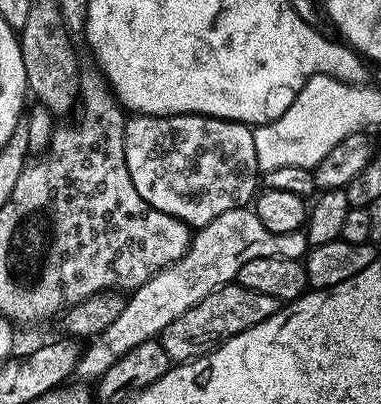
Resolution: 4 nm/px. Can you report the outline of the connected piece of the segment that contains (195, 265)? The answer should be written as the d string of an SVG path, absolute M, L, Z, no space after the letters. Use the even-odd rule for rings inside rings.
M250 208L234 209L225 211L225 215L217 215L213 223L200 225L194 230L191 246L187 248L185 255L181 255L181 259L177 259L169 267L165 267L160 273L153 275L145 283L141 283L141 287L130 290L121 315L117 315L117 320L109 327L105 327L105 331L101 331L98 337L84 348L77 370L78 376L83 376L84 378L80 378L87 383L102 377L105 371L109 371L109 367L113 367L113 363L117 363L117 359L121 359L121 355L125 355L125 351L133 351L137 343L156 340L163 329L169 327L173 319L177 319L177 315L185 315L189 307L197 307L197 303L201 303L205 295L217 291L222 285L232 284L238 278L241 267L249 263L249 259L288 257L297 261L306 258L308 248L306 232L274 233L269 231L269 227L265 227L265 223L261 223L261 219L257 219L257 215Z

